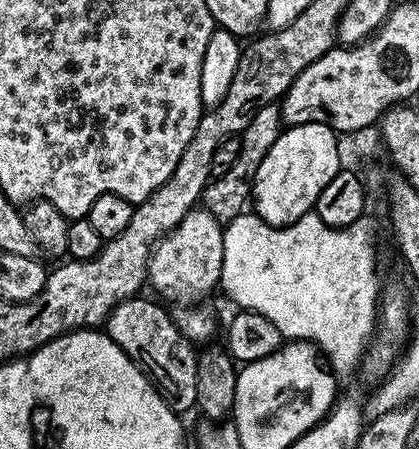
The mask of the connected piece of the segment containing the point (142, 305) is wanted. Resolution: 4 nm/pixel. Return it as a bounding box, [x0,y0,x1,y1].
[106,299,198,414]

